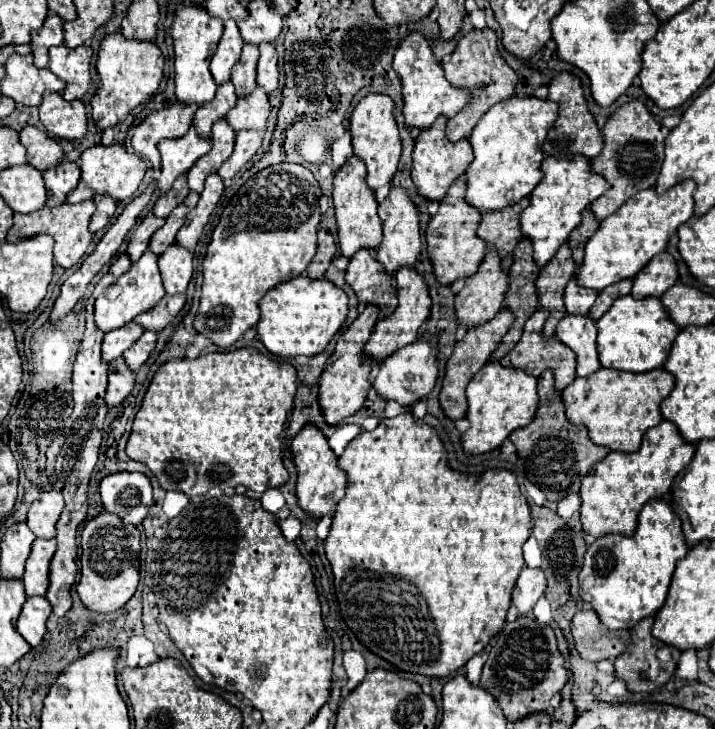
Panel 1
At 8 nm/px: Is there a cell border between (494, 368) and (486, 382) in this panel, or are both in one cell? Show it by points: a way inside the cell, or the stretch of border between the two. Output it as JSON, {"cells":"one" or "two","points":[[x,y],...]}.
{"cells":"one","points":[[491,375]]}

